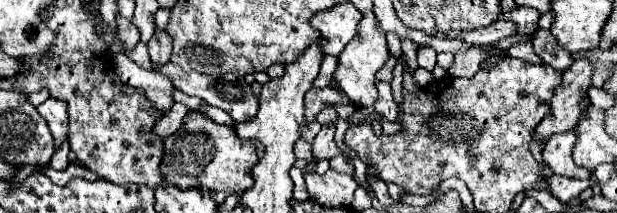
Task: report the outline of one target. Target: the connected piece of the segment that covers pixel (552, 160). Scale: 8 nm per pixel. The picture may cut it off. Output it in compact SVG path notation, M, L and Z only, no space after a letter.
M573 129L567 133L551 135L543 149L543 163L547 163L555 175L563 175L569 179L591 179L591 171L579 167L571 159L573 149Z

